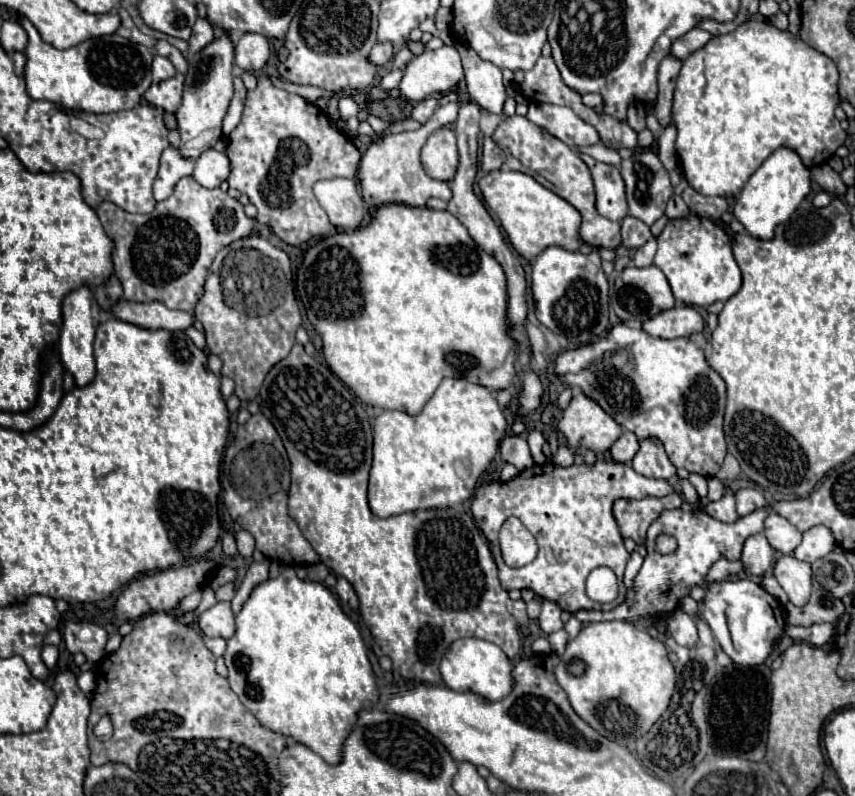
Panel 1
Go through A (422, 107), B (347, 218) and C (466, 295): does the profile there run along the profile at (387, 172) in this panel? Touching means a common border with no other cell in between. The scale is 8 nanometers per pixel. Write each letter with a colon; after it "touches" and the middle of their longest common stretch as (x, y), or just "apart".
A: touches (429, 117)
B: touches (360, 192)
C: touches (400, 202)

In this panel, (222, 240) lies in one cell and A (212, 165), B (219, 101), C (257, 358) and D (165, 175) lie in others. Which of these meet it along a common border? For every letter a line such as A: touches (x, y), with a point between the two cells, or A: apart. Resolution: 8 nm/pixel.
A: touches (201, 184)
B: apart
C: touches (211, 263)
D: touches (173, 188)

